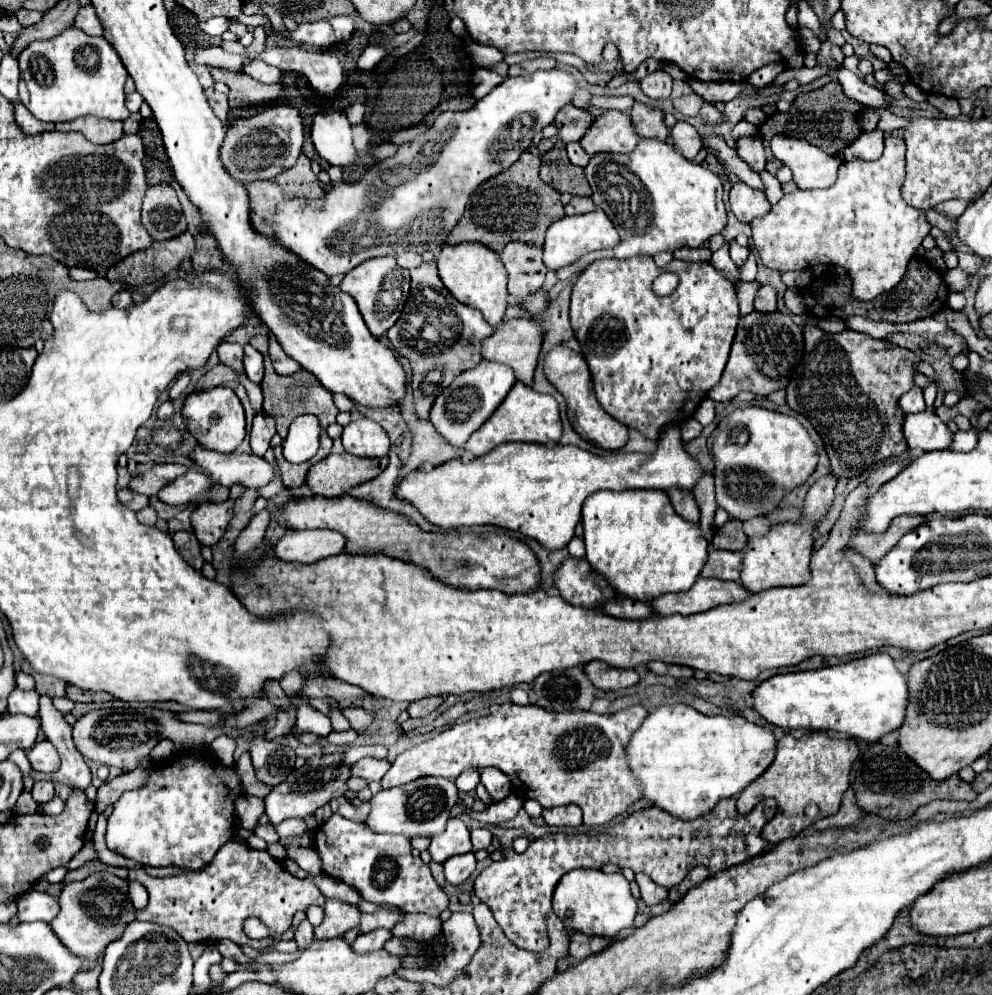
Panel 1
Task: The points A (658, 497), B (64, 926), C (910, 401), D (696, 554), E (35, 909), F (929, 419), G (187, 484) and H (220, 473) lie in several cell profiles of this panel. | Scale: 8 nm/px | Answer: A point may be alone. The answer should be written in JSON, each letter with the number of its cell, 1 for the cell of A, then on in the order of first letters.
{"A":1,"B":2,"C":3,"D":1,"E":4,"F":5,"G":6,"H":7}

